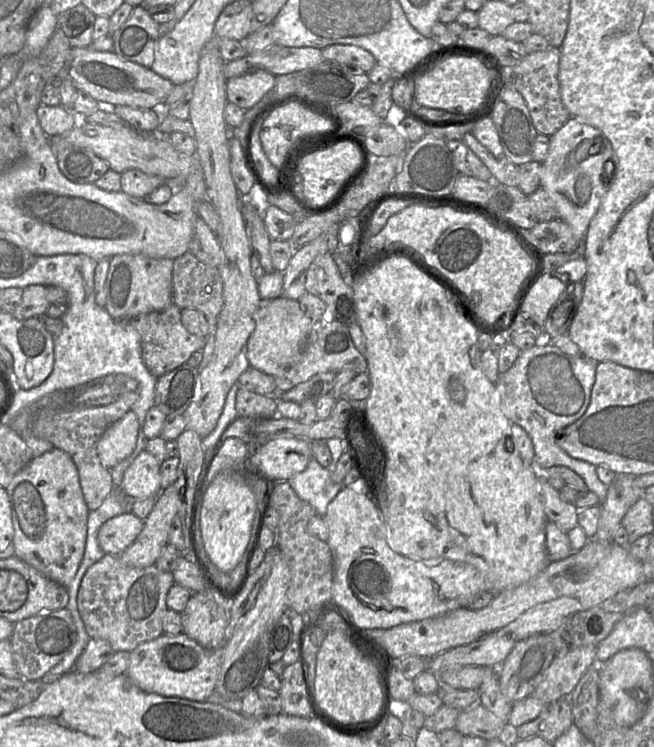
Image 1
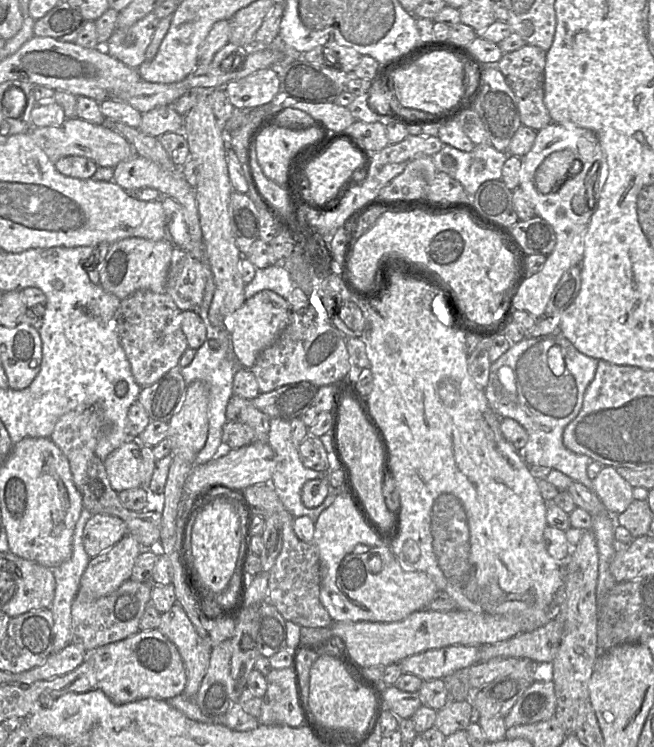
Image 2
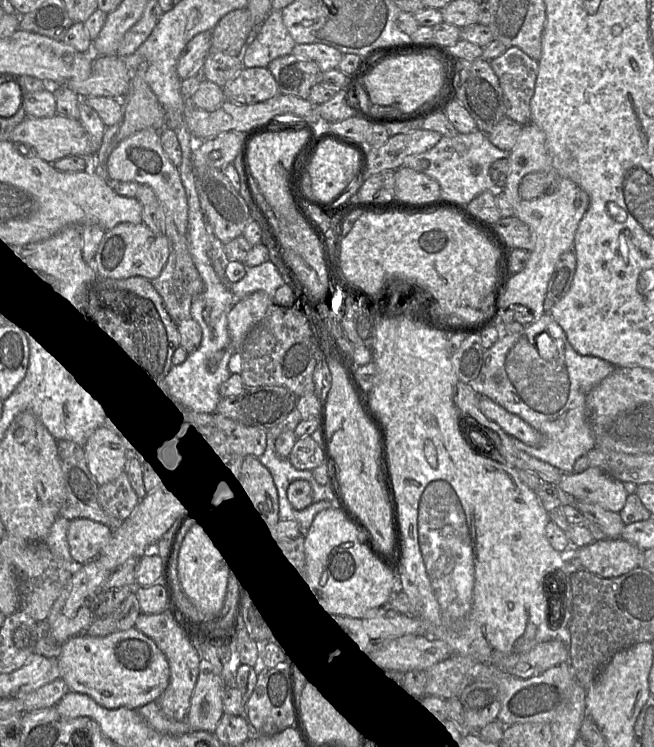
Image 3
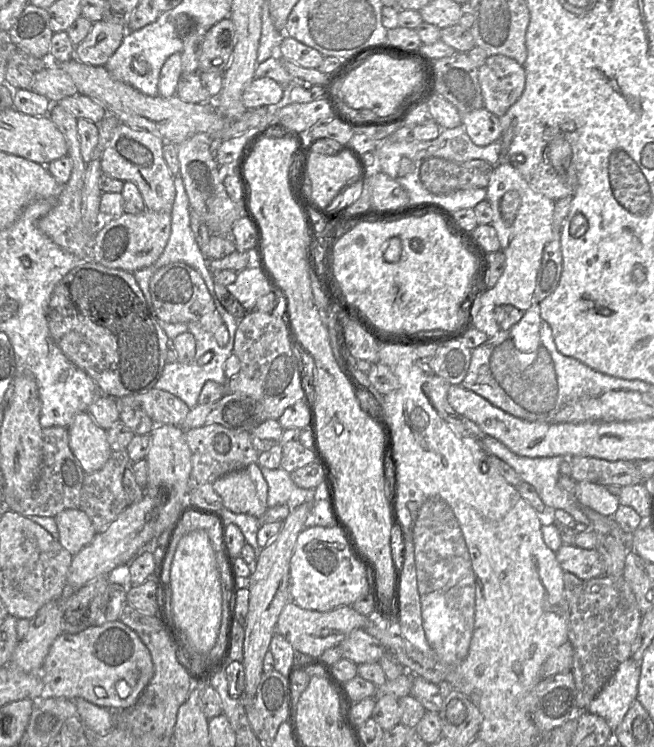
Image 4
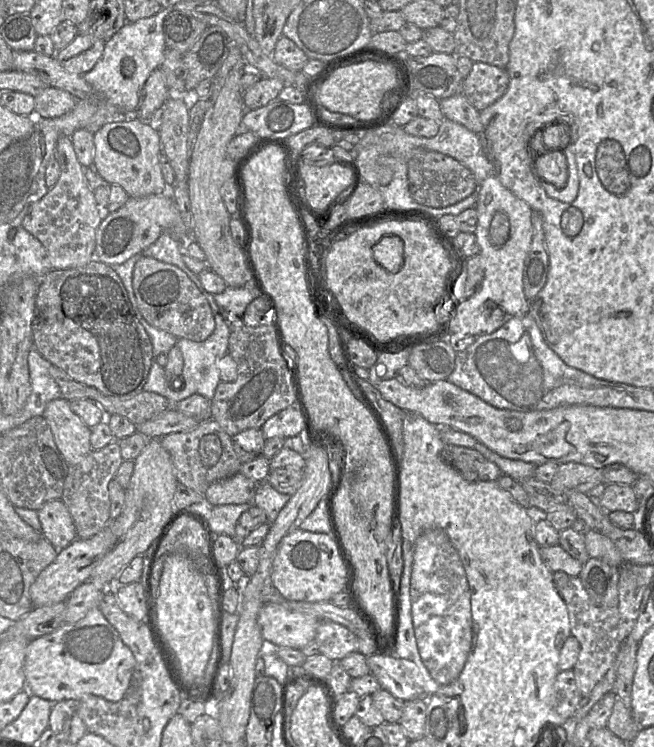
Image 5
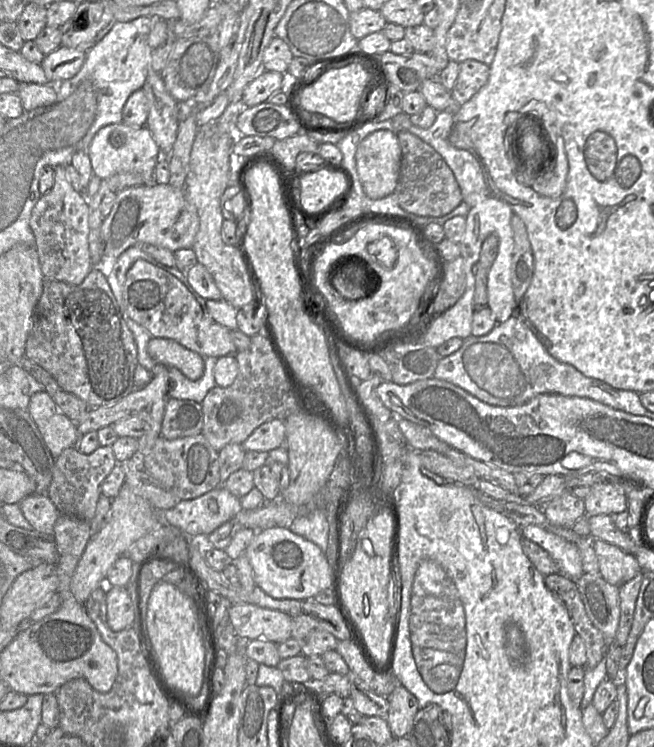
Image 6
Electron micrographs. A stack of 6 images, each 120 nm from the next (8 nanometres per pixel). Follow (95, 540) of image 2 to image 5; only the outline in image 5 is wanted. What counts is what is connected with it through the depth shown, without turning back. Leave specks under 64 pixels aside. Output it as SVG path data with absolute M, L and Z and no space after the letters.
M61 500L45 503L37 514L42 537L56 549L62 550L78 539L74 521Z

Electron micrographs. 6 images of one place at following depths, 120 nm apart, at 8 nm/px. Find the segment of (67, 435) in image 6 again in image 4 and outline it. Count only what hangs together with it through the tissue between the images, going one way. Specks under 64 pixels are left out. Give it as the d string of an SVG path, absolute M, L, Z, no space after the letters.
M87 412L76 415L67 427L69 446L86 474L100 470L112 454L106 430L96 424Z

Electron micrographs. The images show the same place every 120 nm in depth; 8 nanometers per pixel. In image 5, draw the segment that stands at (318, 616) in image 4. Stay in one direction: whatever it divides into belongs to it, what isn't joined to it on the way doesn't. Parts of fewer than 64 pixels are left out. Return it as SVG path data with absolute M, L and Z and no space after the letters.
M266 604L258 614L258 625L266 643L301 649L313 642L319 620L286 609L279 604Z

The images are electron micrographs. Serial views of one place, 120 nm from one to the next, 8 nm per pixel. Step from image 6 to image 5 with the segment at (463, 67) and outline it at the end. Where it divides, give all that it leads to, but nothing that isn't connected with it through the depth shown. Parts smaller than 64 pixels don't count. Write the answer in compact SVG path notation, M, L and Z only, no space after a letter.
M476 62L463 81L462 94L481 112L498 101L506 93L508 85L506 69Z

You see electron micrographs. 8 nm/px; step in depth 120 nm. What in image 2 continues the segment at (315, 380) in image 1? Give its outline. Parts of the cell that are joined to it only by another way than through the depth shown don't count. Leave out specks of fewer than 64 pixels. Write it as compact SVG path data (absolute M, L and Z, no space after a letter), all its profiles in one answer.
M302 381L260 393L251 401L269 418L291 422L313 406L318 389L314 384Z

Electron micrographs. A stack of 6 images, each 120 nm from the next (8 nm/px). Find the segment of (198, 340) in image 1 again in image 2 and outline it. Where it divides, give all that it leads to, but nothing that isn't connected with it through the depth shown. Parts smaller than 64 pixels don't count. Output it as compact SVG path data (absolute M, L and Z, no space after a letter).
M138 290L120 300L118 335L136 382L147 387L179 366L183 353L189 348L180 324L180 309L172 297L151 290Z

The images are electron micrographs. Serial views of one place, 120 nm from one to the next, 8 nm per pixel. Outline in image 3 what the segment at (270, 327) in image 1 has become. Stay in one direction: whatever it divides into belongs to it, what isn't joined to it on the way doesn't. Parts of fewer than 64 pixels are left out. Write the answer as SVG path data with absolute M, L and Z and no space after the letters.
M255 291L236 301L227 318L231 343L236 352L240 351L248 333L262 320L273 304L273 298L264 291Z

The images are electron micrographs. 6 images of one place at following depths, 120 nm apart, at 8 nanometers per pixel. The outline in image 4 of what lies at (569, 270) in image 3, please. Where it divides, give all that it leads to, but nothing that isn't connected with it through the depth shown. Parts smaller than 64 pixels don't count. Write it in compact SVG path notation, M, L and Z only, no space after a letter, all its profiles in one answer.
M552 239L544 248L536 278L533 303L538 305L557 288L563 266L560 239Z

